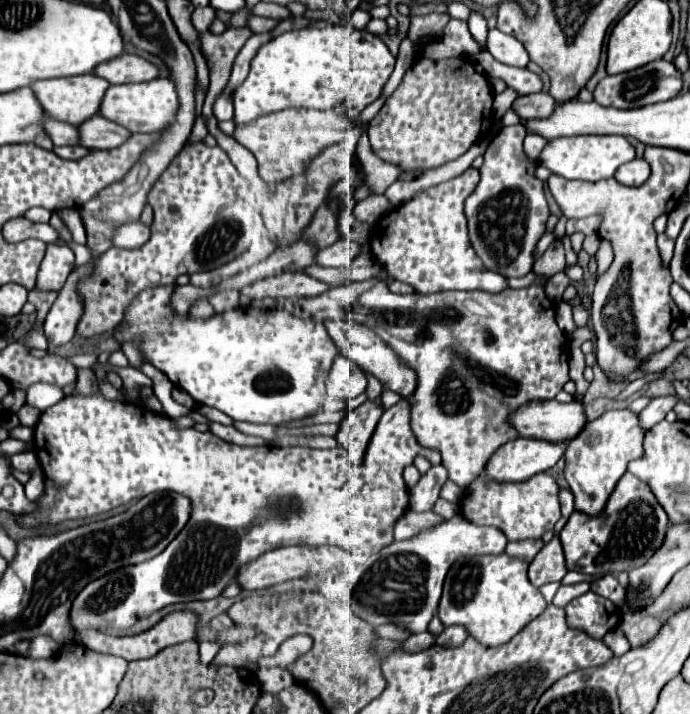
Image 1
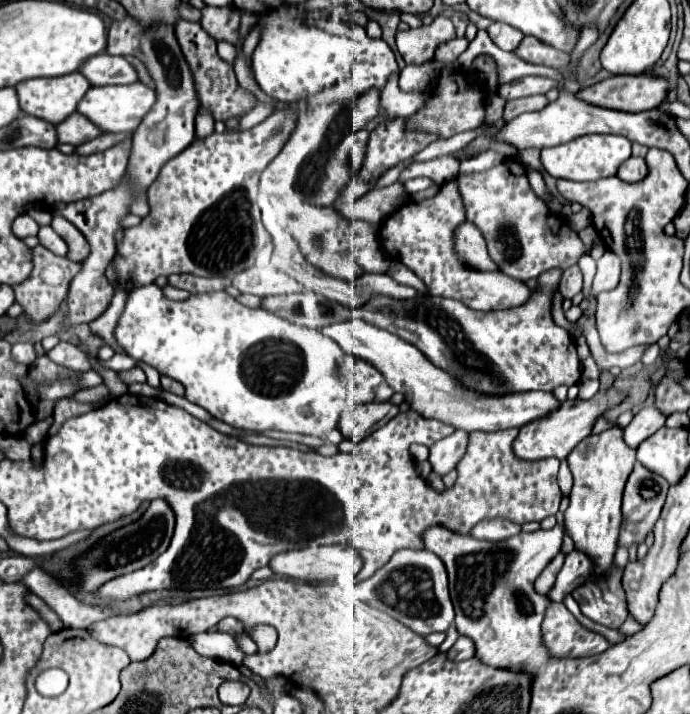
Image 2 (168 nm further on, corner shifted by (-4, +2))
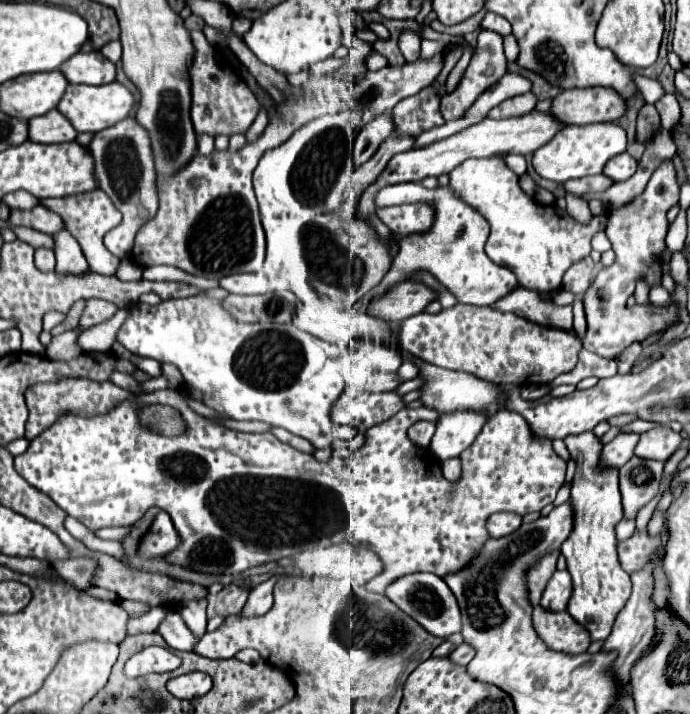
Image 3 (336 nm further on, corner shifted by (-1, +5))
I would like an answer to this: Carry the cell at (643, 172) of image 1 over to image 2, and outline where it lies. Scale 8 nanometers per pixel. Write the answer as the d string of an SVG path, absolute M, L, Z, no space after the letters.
M631 157L623 163L623 167L619 167L617 171L617 177L627 181L627 183L635 183L635 181L641 181L643 177L647 177L647 163L643 157Z

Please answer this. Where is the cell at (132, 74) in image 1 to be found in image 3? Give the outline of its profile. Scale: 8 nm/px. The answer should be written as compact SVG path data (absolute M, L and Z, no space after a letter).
M78 52L60 66L70 84L108 84L116 78L116 66L100 52Z

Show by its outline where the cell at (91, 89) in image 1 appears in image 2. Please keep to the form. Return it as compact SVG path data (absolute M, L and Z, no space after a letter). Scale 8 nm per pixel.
M75 71L51 79L29 79L15 89L19 91L19 105L25 113L57 125L75 113L79 101L91 89L91 83L83 73Z

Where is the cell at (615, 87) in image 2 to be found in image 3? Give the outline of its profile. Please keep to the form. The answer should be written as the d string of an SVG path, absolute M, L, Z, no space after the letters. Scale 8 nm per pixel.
M574 88L560 92L552 100L550 112L564 126L614 122L626 112L626 102L608 88Z

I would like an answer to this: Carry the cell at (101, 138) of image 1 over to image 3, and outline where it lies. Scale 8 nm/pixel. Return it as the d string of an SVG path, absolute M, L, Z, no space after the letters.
M52 110L40 118L28 120L28 140L56 144L56 142L72 142L76 140L76 132L58 110Z

